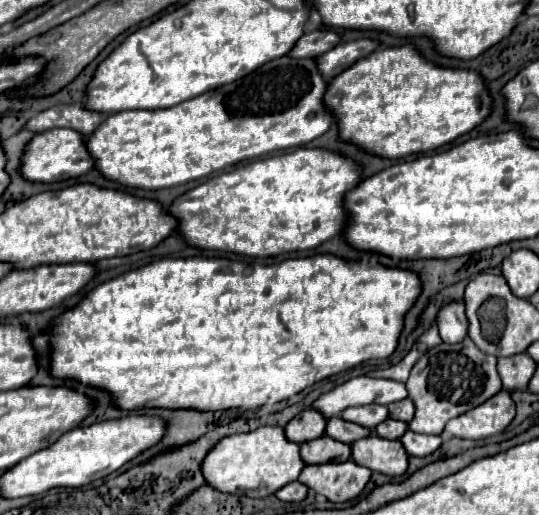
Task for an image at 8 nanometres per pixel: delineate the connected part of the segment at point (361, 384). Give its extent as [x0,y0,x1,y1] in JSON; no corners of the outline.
[312,377,406,419]

